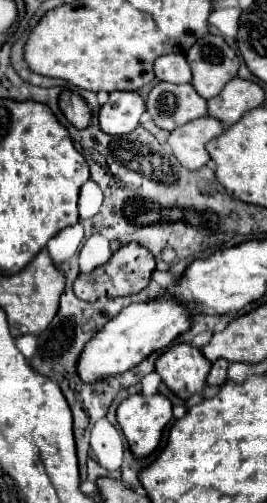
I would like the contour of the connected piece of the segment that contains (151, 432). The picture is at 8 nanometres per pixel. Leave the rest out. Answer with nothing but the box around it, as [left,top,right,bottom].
[117,394,171,460]

